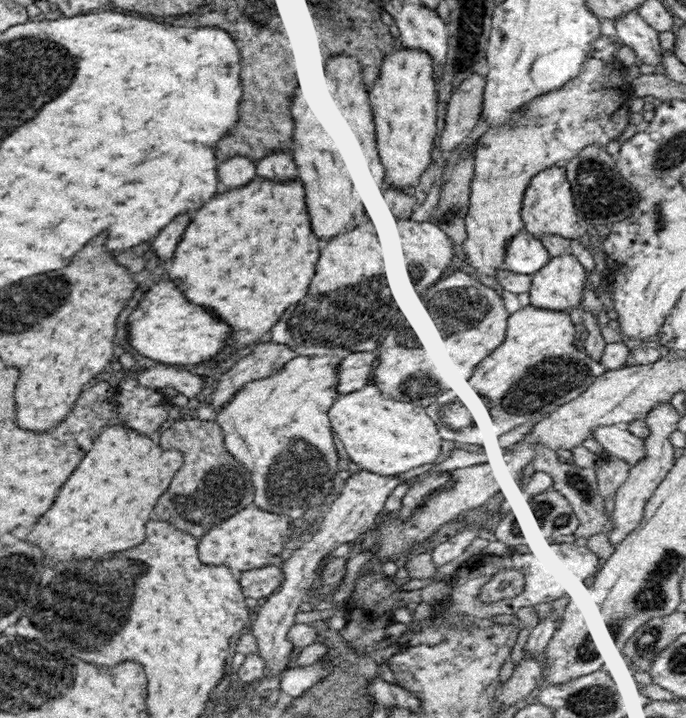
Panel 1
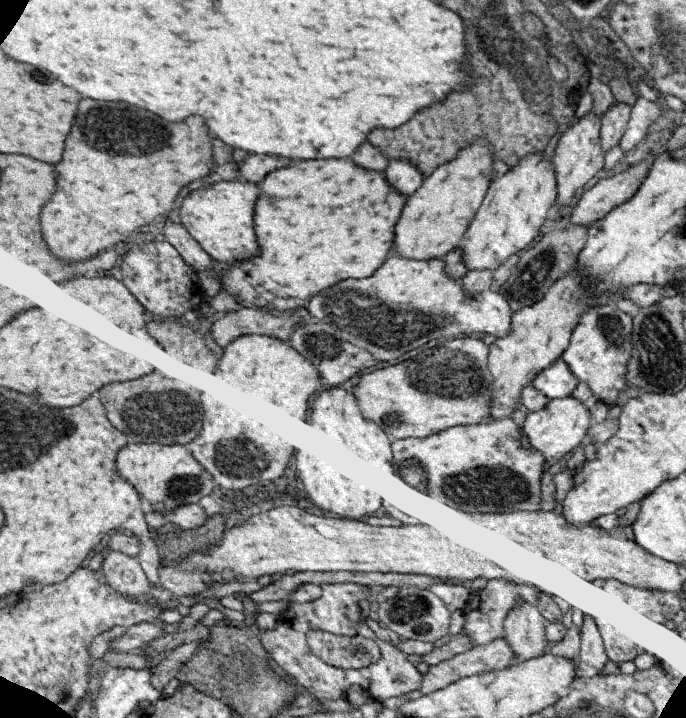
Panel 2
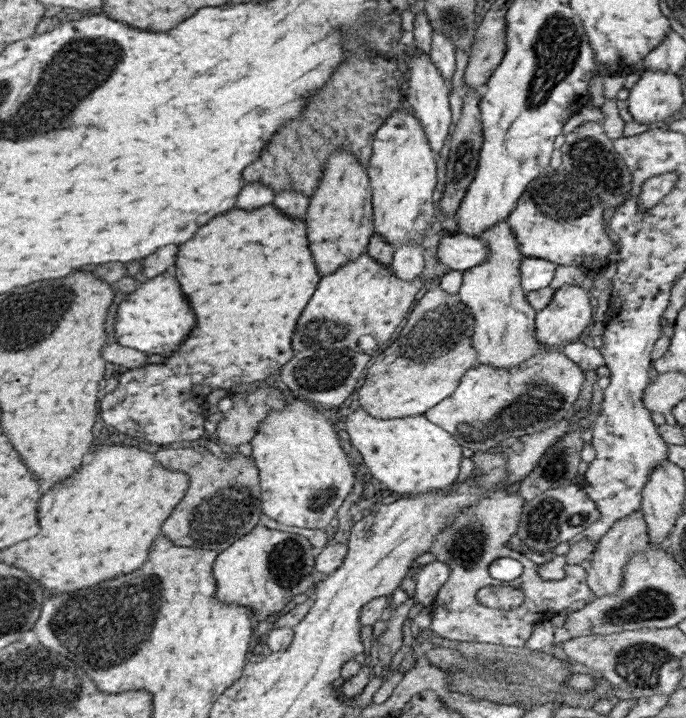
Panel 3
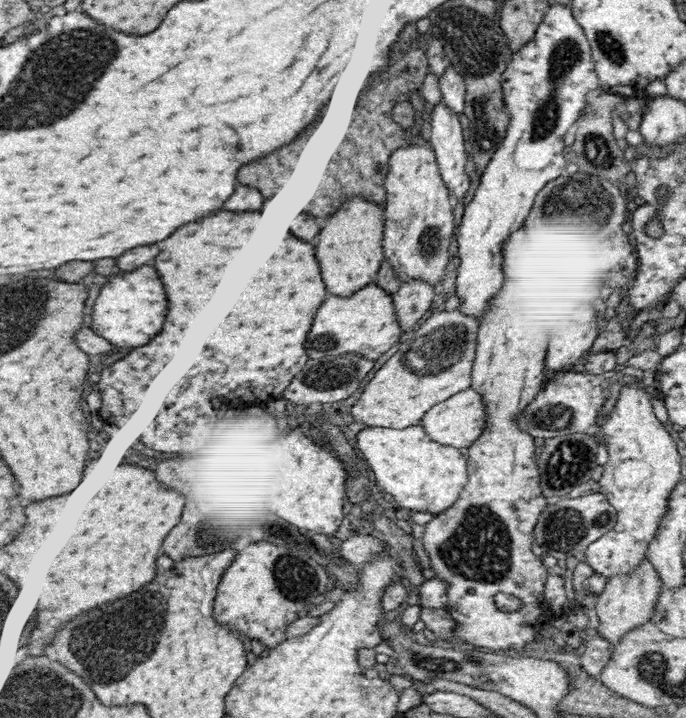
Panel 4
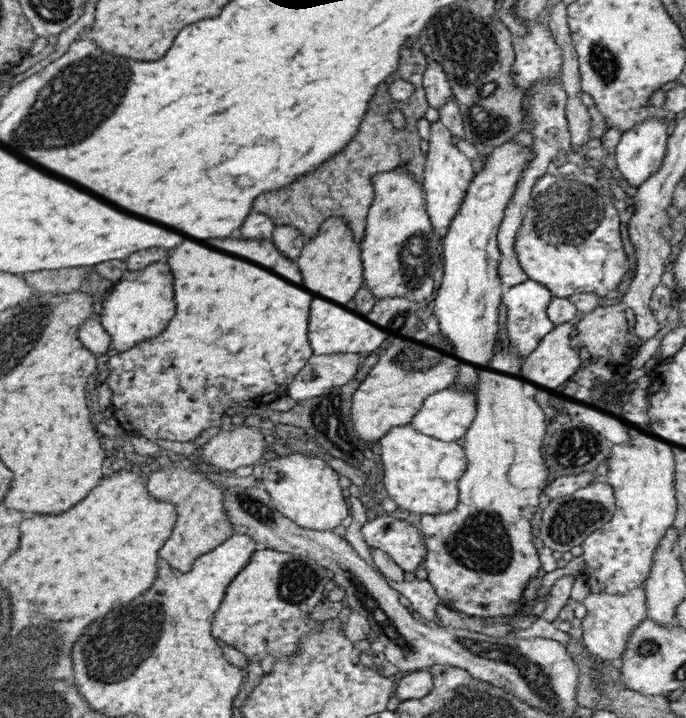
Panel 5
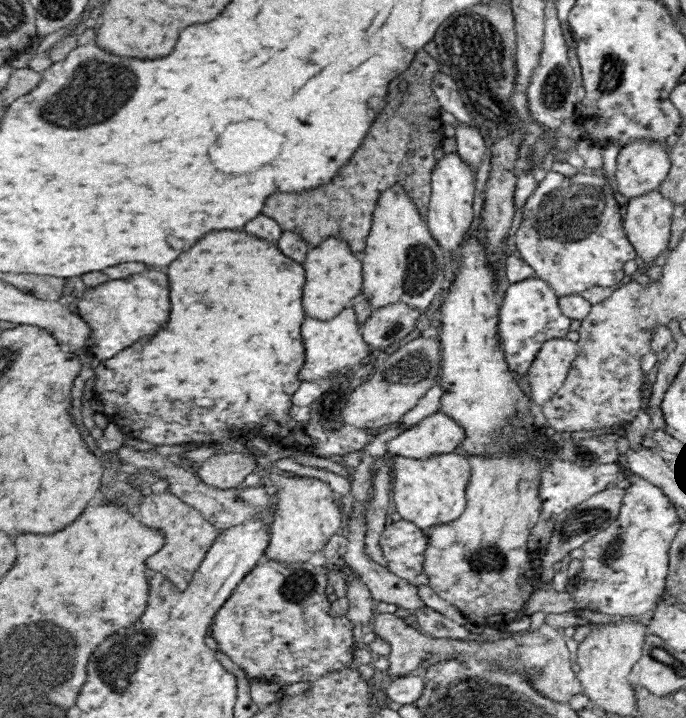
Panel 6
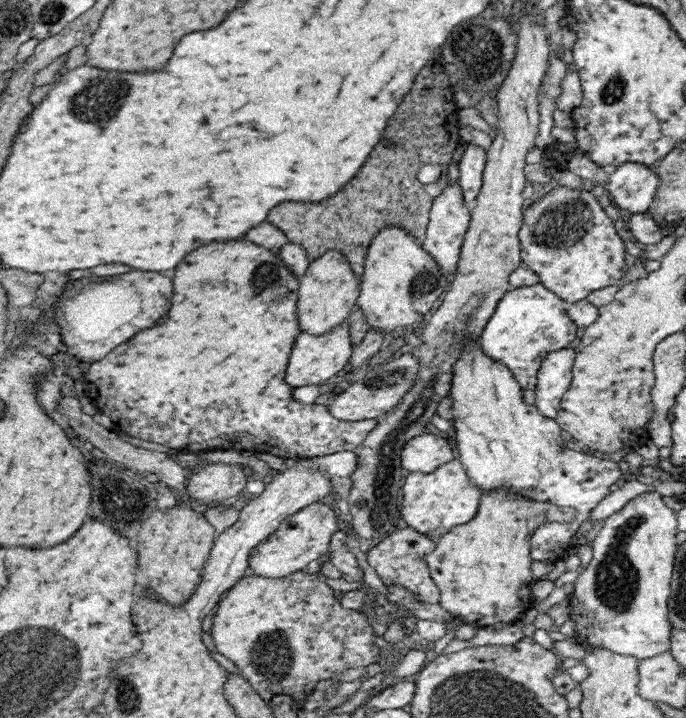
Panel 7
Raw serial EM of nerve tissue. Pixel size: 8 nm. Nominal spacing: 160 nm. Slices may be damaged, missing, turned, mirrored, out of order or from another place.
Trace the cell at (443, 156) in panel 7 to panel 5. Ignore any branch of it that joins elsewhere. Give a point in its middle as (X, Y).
(343, 186)

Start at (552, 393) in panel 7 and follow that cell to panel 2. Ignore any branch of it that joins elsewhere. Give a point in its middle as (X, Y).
(553, 432)

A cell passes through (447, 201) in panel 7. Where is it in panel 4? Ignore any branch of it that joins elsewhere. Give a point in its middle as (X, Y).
(446, 132)

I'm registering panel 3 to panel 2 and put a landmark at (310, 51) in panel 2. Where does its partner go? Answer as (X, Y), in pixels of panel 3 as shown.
(141, 128)

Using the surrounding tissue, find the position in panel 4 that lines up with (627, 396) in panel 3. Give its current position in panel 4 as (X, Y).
(632, 399)

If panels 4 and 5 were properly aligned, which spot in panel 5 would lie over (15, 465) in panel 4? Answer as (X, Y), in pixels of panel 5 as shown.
(25, 466)

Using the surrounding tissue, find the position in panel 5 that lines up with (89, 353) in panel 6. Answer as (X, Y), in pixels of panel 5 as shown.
(92, 347)

